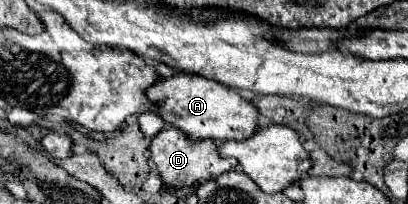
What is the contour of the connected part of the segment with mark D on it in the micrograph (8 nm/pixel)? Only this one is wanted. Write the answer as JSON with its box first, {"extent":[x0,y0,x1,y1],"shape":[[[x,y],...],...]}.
{"extent":[149,129,237,187],"shape":[[[161,129],[149,145],[149,159],[155,163],[163,183],[167,187],[191,187],[195,183],[203,183],[209,179],[215,179],[227,171],[233,171],[237,167],[237,159],[223,159],[217,153],[217,145],[213,141],[189,141],[187,137],[181,137],[175,129]]]}

